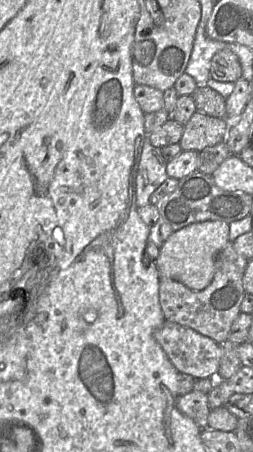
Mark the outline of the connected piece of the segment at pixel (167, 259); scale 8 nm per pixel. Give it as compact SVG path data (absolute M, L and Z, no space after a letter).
M222 221L192 223L174 231L164 241L155 260L160 278L181 282L195 291L203 290L211 283L215 273L216 257L228 241L229 225Z

